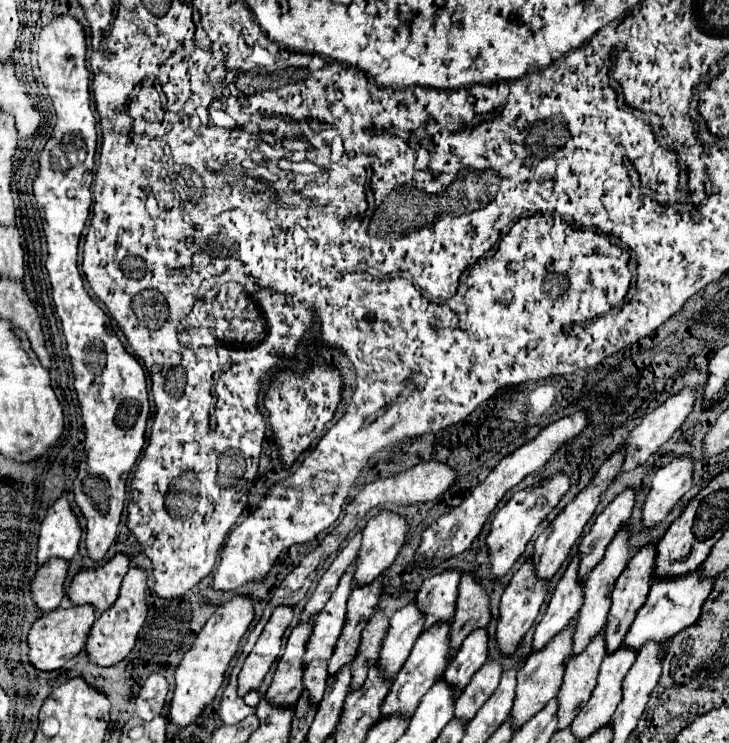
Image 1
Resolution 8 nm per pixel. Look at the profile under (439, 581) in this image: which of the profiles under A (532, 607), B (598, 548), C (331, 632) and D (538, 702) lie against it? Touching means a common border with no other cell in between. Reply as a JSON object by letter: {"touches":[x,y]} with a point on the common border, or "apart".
{"A":"apart","B":"apart","C":"apart","D":"apart"}

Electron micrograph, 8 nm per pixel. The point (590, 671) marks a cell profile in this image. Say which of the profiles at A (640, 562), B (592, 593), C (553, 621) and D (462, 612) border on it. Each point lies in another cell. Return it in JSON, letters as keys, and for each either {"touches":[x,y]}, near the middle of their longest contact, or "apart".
{"A":{"touches":[604,643]},"B":{"touches":[584,649]},"C":"apart","D":"apart"}

